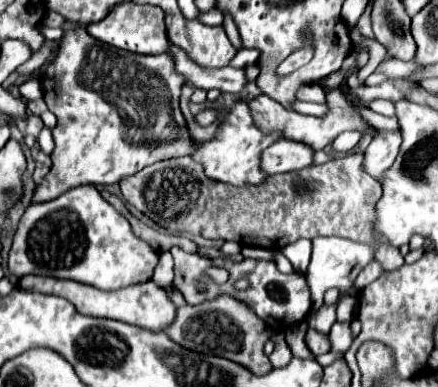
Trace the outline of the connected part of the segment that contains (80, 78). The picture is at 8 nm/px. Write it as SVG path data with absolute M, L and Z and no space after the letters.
M79 27L73 31L65 31L57 59L41 71L45 103L49 111L55 113L57 125L53 129L53 167L45 181L37 185L33 201L51 201L71 187L87 183L113 185L119 183L123 177L135 175L151 163L193 153L195 143L189 139L185 119L179 109L179 93L185 81L183 77L179 77L179 73L175 73L175 61L171 61L171 55L137 55L115 49L89 37L89 33Z

